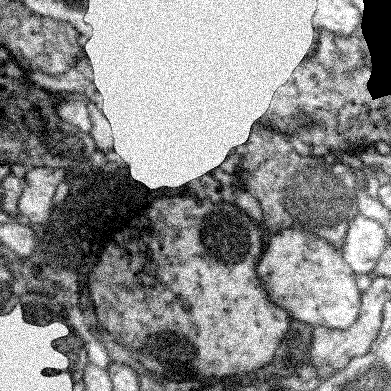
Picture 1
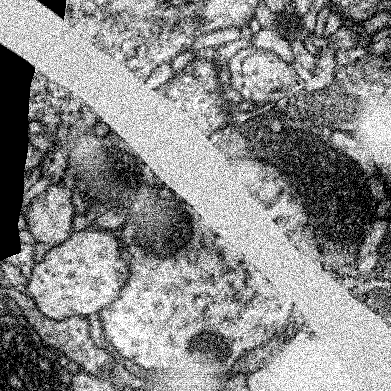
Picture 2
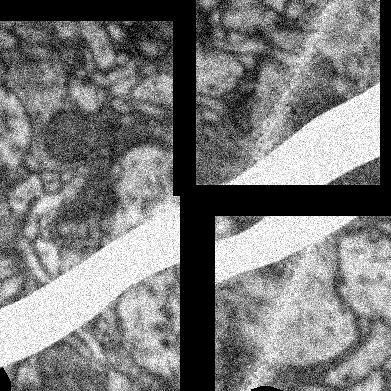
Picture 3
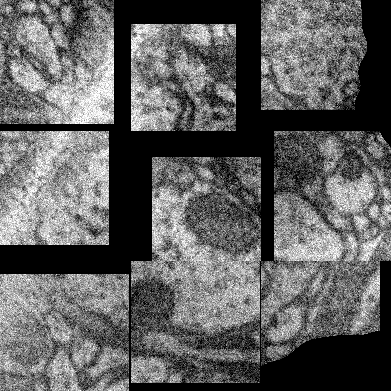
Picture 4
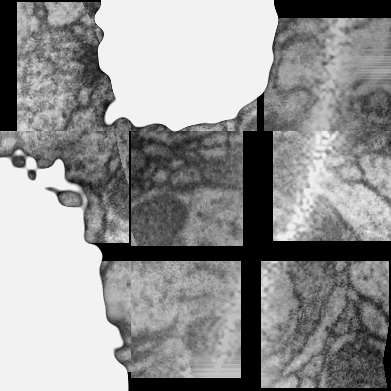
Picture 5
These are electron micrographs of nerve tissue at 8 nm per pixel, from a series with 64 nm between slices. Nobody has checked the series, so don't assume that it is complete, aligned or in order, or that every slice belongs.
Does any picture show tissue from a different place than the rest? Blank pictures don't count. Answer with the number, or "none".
none

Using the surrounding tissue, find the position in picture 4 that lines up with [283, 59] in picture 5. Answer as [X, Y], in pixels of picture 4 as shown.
[44, 16]

